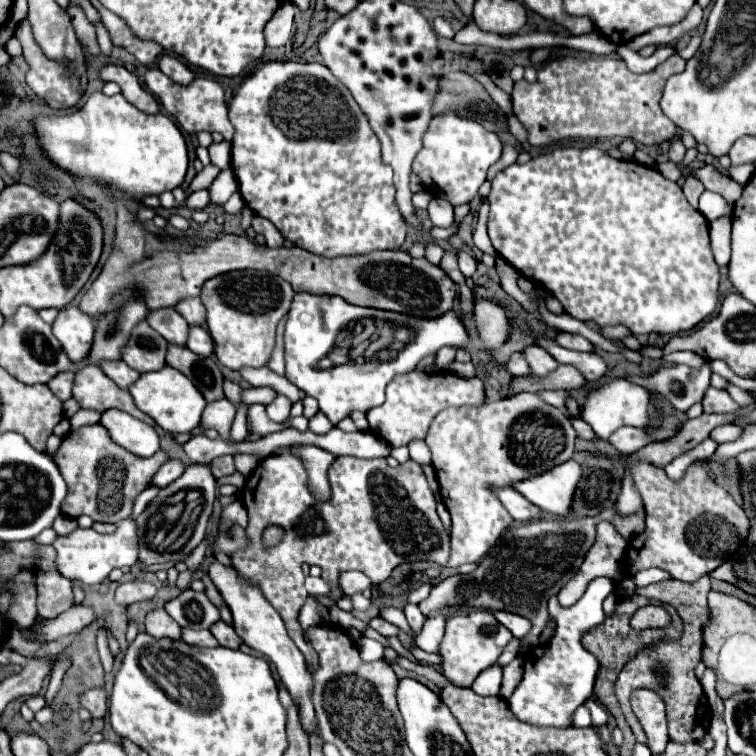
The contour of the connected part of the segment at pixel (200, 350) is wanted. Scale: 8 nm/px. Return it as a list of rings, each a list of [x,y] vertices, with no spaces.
[[[189,328],[187,348],[203,358],[209,358],[213,354],[213,340],[205,328]]]

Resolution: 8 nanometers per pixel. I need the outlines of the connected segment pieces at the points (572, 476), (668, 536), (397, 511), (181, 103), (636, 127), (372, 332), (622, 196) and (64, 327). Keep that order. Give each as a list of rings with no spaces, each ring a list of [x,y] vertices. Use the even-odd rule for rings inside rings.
[[[567,460],[543,476],[515,484],[515,490],[519,490],[529,502],[545,512],[551,512],[555,516],[569,516],[573,512],[571,504],[581,476],[581,466],[575,460]]]
[[[635,464],[631,468],[635,486],[639,488],[645,504],[645,530],[637,536],[633,536],[627,542],[627,552],[623,558],[623,574],[633,576],[639,570],[645,568],[663,568],[673,574],[673,578],[683,582],[695,582],[701,576],[711,574],[715,568],[719,568],[723,562],[727,562],[739,546],[749,538],[751,522],[745,514],[745,510],[733,500],[733,496],[719,486],[705,470],[703,464],[691,464],[685,472],[685,478],[681,482],[673,482],[667,478],[663,468],[655,468],[651,464]]]
[[[293,450],[283,452],[283,454],[279,454],[279,456],[269,456],[269,458],[261,460],[261,462],[257,464],[257,468],[251,472],[251,476],[247,478],[245,488],[243,488],[243,504],[245,504],[245,508],[247,508],[247,512],[249,512],[247,536],[251,538],[251,544],[249,544],[249,548],[245,548],[243,552],[231,554],[233,566],[235,566],[235,570],[239,572],[239,576],[243,576],[247,582],[255,584],[255,586],[263,592],[263,596],[271,602],[271,606],[279,612],[279,616],[283,618],[283,622],[285,622],[285,626],[287,626],[287,632],[289,632],[291,640],[293,640],[293,642],[297,644],[297,648],[307,656],[307,662],[309,662],[309,654],[311,654],[311,644],[305,642],[305,638],[303,638],[303,628],[301,628],[301,624],[299,624],[299,620],[297,620],[299,611],[308,598],[308,592],[304,585],[305,575],[301,568],[303,564],[317,564],[317,566],[321,566],[321,570],[323,570],[323,580],[325,580],[325,582],[329,584],[329,588],[331,588],[329,598],[337,602],[337,600],[343,598],[343,590],[341,590],[341,586],[339,586],[339,582],[337,582],[343,572],[359,570],[359,572],[365,572],[365,574],[371,578],[373,584],[381,584],[383,580],[387,580],[387,578],[391,576],[393,568],[399,566],[401,562],[421,562],[421,560],[425,560],[425,562],[433,562],[433,564],[439,564],[439,566],[447,566],[449,554],[451,554],[451,536],[447,534],[443,522],[439,520],[439,516],[437,516],[437,512],[435,512],[435,496],[433,496],[433,492],[429,490],[427,480],[425,480],[425,474],[423,474],[423,468],[421,468],[417,462],[407,460],[405,464],[399,464],[397,468],[391,468],[391,466],[387,464],[387,458],[369,458],[369,460],[367,460],[367,458],[355,458],[355,456],[339,456],[339,458],[335,458],[335,462],[329,466],[327,476],[329,476],[329,484],[331,484],[331,498],[329,498],[329,500],[319,500],[319,498],[313,494],[313,490],[309,488],[309,478],[307,478],[307,470],[305,470],[303,460],[301,460]],[[269,524],[279,524],[279,526],[283,526],[283,528],[285,528],[285,536],[283,536],[283,540],[281,540],[279,546],[265,550],[265,546],[261,544],[261,532],[263,532],[263,528],[269,526]]]
[[[157,66],[149,68],[145,74],[145,84],[147,88],[159,98],[159,102],[165,106],[165,110],[177,118],[177,122],[187,130],[187,132],[219,132],[223,134],[225,140],[231,140],[233,128],[228,118],[228,106],[223,96],[223,88],[219,82],[209,80],[209,78],[195,78],[191,84],[183,86],[173,82],[169,76],[165,76]]]
[[[673,54],[655,70],[635,74],[621,58],[555,58],[537,72],[535,82],[519,80],[511,100],[515,116],[529,132],[529,144],[547,146],[563,138],[631,138],[641,144],[673,140],[679,128],[661,112],[659,100],[669,76],[683,72],[687,60]]]
[[[297,292],[293,298],[293,304],[291,304],[291,310],[289,310],[289,320],[285,324],[283,342],[285,342],[285,376],[287,376],[287,380],[291,384],[295,384],[299,390],[305,390],[307,396],[317,398],[319,410],[333,424],[337,424],[341,418],[349,416],[353,410],[367,412],[367,410],[383,404],[385,386],[395,376],[415,370],[415,366],[423,358],[435,354],[439,348],[443,348],[443,346],[451,346],[455,350],[465,348],[465,344],[469,342],[469,332],[455,308],[447,310],[439,318],[421,320],[421,318],[399,314],[399,312],[355,306],[355,304],[345,302],[341,296],[315,296],[315,294],[307,294],[307,292]],[[339,334],[347,334],[345,336],[347,340],[339,342],[337,340]],[[333,350],[335,350],[335,356],[339,356],[341,360],[337,364],[333,364],[333,368],[327,368],[327,370],[319,368],[319,362],[323,358],[329,358],[329,354]]]
[[[555,148],[549,154],[541,154],[537,158],[531,158],[527,164],[513,164],[505,170],[501,170],[493,182],[491,192],[487,196],[489,202],[489,238],[493,242],[493,248],[499,256],[503,256],[509,264],[513,264],[521,276],[529,278],[531,282],[545,286],[555,294],[555,298],[563,304],[565,312],[571,314],[577,320],[593,320],[599,326],[627,326],[635,336],[637,334],[679,334],[685,330],[691,330],[697,326],[703,318],[707,318],[719,300],[719,266],[713,260],[711,248],[709,248],[709,224],[701,216],[699,210],[695,210],[685,194],[681,192],[681,186],[677,182],[671,182],[663,178],[655,168],[643,166],[635,160],[617,160],[611,158],[607,152],[601,152],[599,148]]]
[[[69,306],[59,310],[55,322],[53,322],[53,334],[61,342],[63,350],[71,360],[83,360],[87,356],[93,336],[93,318],[77,306]]]

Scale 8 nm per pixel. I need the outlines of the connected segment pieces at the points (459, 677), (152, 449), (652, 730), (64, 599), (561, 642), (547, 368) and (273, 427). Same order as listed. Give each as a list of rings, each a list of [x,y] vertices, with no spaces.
[[[489,610],[453,614],[451,618],[447,618],[445,640],[439,650],[443,656],[441,670],[455,686],[469,688],[473,680],[479,676],[479,672],[483,672],[485,668],[497,662],[497,658],[501,656],[501,652],[511,640],[513,640],[513,634],[499,620],[495,620],[495,614]]]
[[[107,410],[101,414],[101,424],[107,426],[113,440],[135,452],[137,456],[153,456],[159,450],[159,436],[153,426],[119,410]]]
[[[635,690],[631,694],[631,708],[647,734],[647,746],[653,754],[661,754],[669,742],[663,700],[651,690]]]
[[[43,546],[37,562],[37,616],[55,618],[73,606],[71,580],[59,574],[55,566],[55,548]]]
[[[595,578],[587,586],[587,592],[583,594],[583,598],[569,608],[563,608],[557,602],[557,596],[549,598],[549,614],[557,622],[557,632],[553,640],[549,640],[547,644],[535,646],[525,656],[523,680],[519,688],[515,688],[513,696],[507,700],[509,708],[519,720],[533,726],[557,726],[557,728],[571,726],[571,714],[593,694],[593,682],[599,670],[597,658],[585,650],[585,646],[581,644],[581,638],[591,628],[603,624],[605,612],[601,604],[613,588],[615,588],[615,580]]]
[[[537,346],[527,348],[525,356],[527,356],[527,362],[531,364],[531,372],[535,376],[549,376],[559,366],[559,362],[553,356],[549,356],[547,352],[543,352],[543,348],[537,348]]]
[[[251,404],[249,406],[249,416],[247,416],[247,430],[251,436],[265,436],[277,430],[287,428],[285,423],[275,423],[267,418],[267,412],[263,408],[263,404]]]

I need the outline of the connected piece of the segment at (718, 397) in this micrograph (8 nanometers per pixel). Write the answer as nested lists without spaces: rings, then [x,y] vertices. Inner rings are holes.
[[[709,386],[703,394],[703,410],[705,412],[735,412],[739,406],[731,400],[725,390],[717,390]]]

